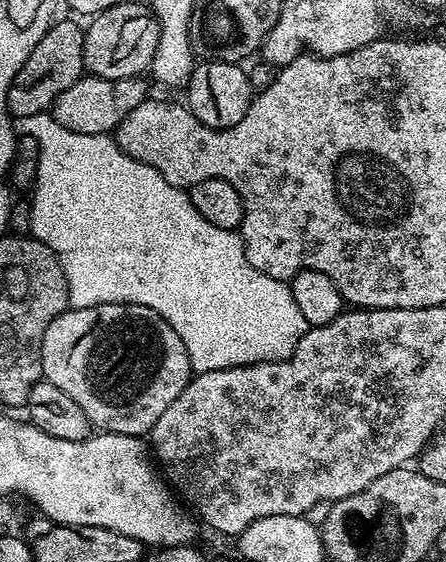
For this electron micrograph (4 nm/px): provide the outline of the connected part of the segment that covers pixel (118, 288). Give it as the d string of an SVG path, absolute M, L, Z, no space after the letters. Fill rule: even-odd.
M50 112L26 118L25 125L39 144L39 162L35 165L35 194L31 197L31 205L29 204L29 233L57 255L65 271L70 308L97 307L105 303L149 307L157 315L161 315L161 319L165 319L165 323L169 323L169 327L173 327L177 335L181 335L181 343L185 343L185 351L195 373L228 369L234 365L256 365L259 361L284 361L293 355L297 343L309 328L305 315L301 315L288 282L273 279L247 262L243 253L242 236L236 230L213 227L213 223L209 223L209 219L205 219L201 211L193 207L188 190L178 189L176 185L169 183L169 179L160 175L152 165L133 159L115 142L114 136L106 133L85 135L69 131L69 127L61 127L61 123L57 123L57 119Z

